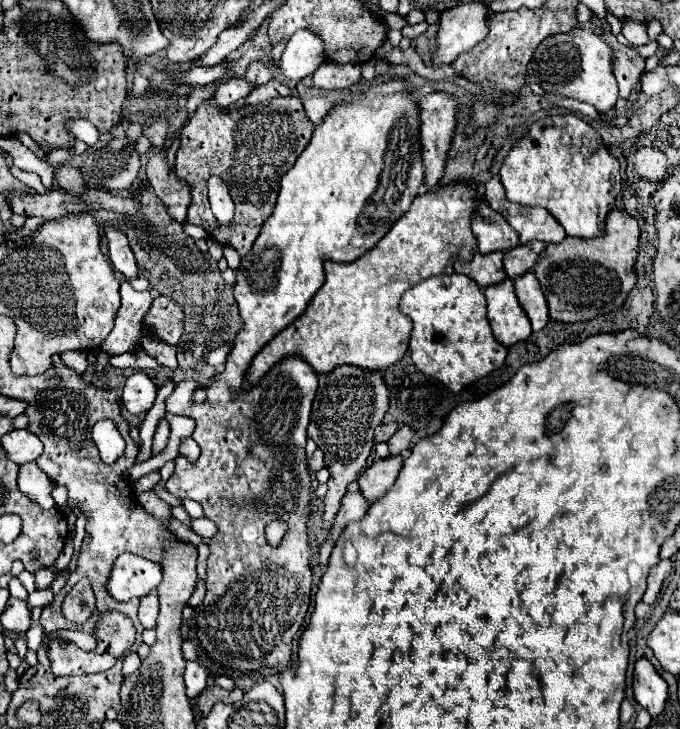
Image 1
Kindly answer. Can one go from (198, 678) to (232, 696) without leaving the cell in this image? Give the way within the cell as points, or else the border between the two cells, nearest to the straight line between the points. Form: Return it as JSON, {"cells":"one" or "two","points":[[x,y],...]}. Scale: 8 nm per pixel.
{"cells":"two","points":[[197,699],[197,697],[202,693],[202,690],[204,690],[204,688],[206,688],[206,686],[209,685],[211,682]]}

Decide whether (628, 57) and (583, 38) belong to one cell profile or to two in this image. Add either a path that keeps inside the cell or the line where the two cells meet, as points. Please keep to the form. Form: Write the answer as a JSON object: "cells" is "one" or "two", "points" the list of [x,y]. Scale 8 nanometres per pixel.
{"cells":"two","points":[[599,32],[602,34],[606,44],[610,45],[615,56],[613,71],[618,83],[620,101]]}

